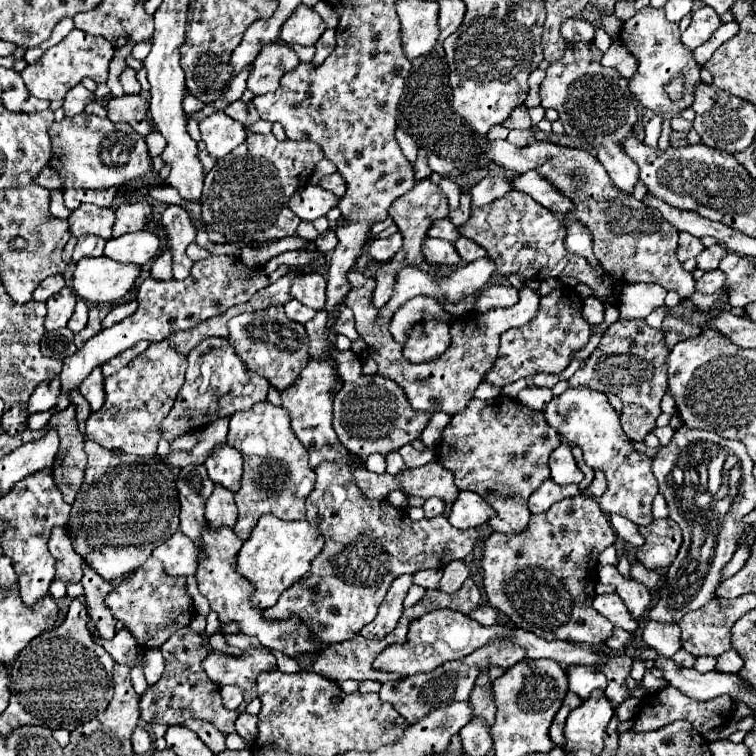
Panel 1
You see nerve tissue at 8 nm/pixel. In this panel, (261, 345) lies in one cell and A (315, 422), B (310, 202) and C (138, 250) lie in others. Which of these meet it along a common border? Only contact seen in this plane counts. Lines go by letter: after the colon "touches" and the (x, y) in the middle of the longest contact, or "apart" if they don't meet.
A: touches (297, 376)
B: apart
C: apart

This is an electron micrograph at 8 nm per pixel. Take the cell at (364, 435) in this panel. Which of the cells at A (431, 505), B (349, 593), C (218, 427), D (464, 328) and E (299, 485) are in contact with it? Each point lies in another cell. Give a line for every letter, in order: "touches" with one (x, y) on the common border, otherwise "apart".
A: apart
B: touches (356, 455)
C: apart
D: touches (405, 394)
E: apart

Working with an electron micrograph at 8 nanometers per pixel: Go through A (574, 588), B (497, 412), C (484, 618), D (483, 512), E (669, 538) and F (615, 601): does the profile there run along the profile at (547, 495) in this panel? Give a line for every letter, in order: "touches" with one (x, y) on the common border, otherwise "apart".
A: touches (555, 502)
B: touches (532, 493)
C: apart
D: apart
E: apart
F: apart

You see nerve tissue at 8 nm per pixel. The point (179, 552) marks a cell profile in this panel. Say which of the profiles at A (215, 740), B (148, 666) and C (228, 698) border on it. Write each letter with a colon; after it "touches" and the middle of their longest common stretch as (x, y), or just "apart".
A: apart
B: apart
C: apart

